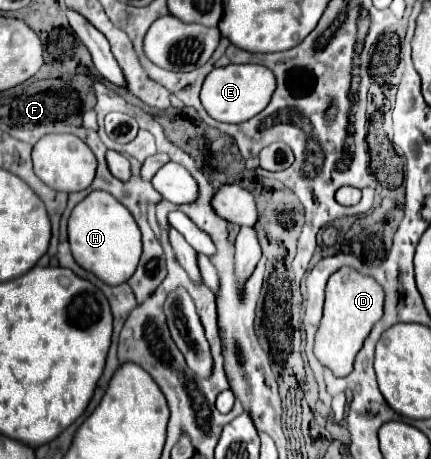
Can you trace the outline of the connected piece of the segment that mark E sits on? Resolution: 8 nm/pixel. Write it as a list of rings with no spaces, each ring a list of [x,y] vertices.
[[[252,63],[226,65],[210,71],[210,75],[202,85],[200,101],[212,119],[224,123],[242,123],[258,115],[270,103],[274,89],[276,89],[276,77],[264,65],[252,65]]]

